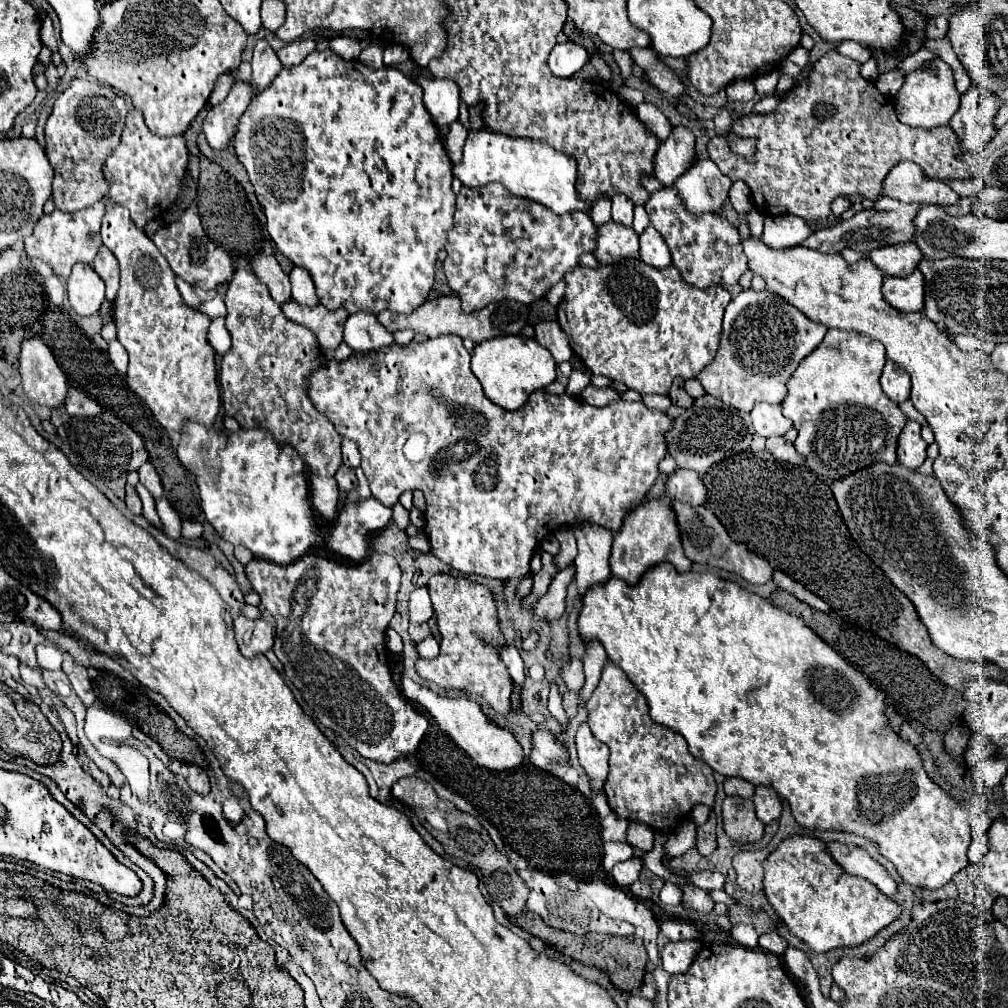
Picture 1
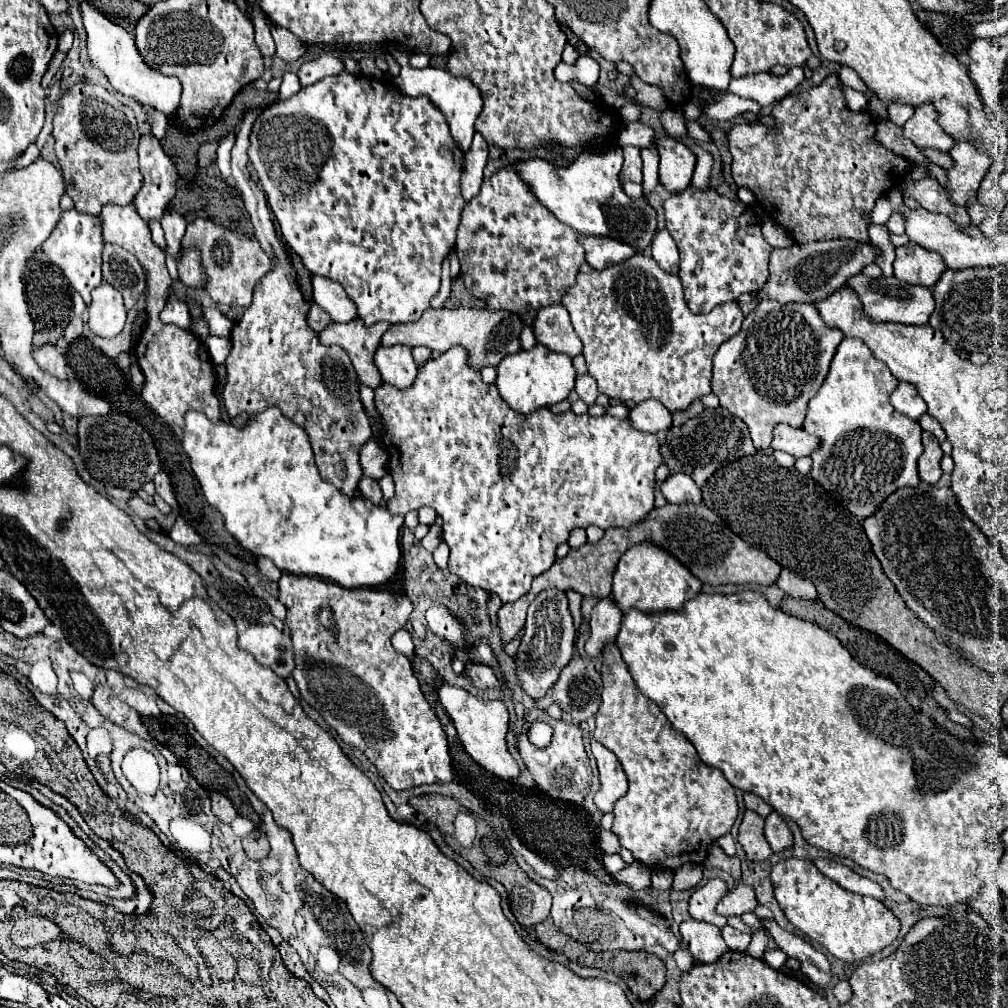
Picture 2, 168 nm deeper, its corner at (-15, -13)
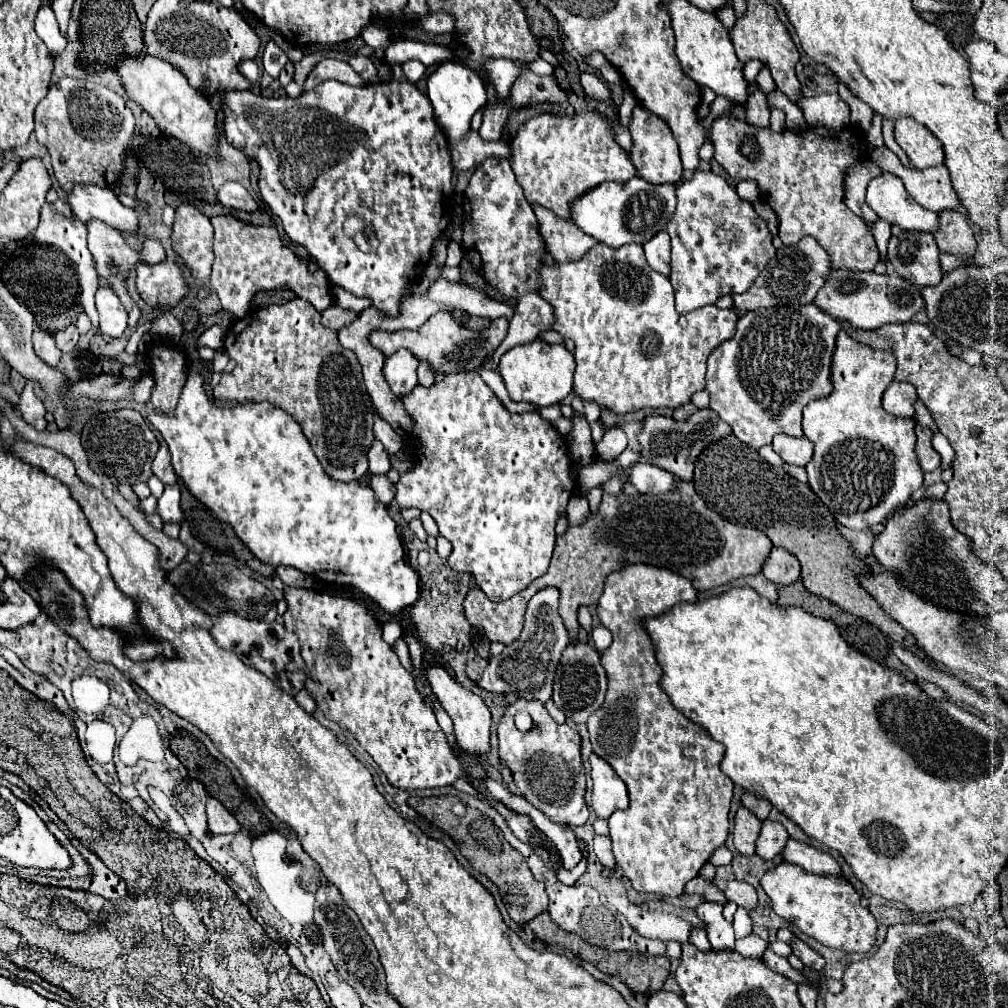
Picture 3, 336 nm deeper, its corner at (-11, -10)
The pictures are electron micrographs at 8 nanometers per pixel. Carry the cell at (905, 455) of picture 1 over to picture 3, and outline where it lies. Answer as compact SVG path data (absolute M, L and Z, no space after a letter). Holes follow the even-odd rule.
M916 425L916 455L920 461L922 471L934 471L940 467L940 455L934 451L930 439L932 439L932 431L928 427L920 427Z

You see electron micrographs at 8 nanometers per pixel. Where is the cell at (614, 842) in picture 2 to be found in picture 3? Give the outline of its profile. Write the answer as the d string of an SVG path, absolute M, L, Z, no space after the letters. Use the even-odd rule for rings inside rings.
M596 835L594 837L594 845L592 845L596 857L600 859L600 863L608 869L614 869L616 861L614 861L614 855L612 855L612 847L610 847L610 837L600 837Z

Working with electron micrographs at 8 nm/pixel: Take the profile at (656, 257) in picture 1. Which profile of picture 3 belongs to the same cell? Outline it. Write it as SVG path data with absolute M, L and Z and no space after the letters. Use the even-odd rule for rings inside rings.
M660 231L650 241L646 241L644 251L646 251L648 265L654 271L662 275L670 275L670 237L666 231Z

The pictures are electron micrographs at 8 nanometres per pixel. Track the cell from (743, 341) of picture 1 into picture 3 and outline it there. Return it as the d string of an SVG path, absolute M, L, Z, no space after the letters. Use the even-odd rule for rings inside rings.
M814 303L798 307L770 307L760 311L750 311L740 315L736 323L736 335L722 343L708 357L706 389L710 393L710 409L732 427L732 433L746 443L748 447L760 449L762 445L772 443L772 437L778 433L804 437L802 431L802 409L808 401L828 397L832 391L830 373L832 373L832 355L836 347L836 335L842 329L842 323L820 311Z

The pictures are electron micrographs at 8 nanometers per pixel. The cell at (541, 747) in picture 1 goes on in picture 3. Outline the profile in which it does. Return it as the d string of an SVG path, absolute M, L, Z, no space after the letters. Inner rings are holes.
M516 699L510 703L498 723L498 755L512 771L514 783L522 797L540 809L550 821L558 825L584 825L588 821L588 807L584 801L586 773L580 757L580 735L570 725L558 725L540 701ZM514 711L528 711L534 719L530 733L520 733L514 725Z

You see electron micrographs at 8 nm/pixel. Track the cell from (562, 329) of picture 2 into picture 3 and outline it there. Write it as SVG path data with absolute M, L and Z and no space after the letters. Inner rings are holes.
M528 293L528 295L518 297L516 307L514 307L514 315L510 319L508 335L504 337L504 341L500 343L500 347L492 355L494 357L492 371L498 369L498 361L506 351L510 351L516 345L524 345L528 341L538 339L538 335L542 331L548 331L552 323L554 323L552 305L546 303L538 293Z

